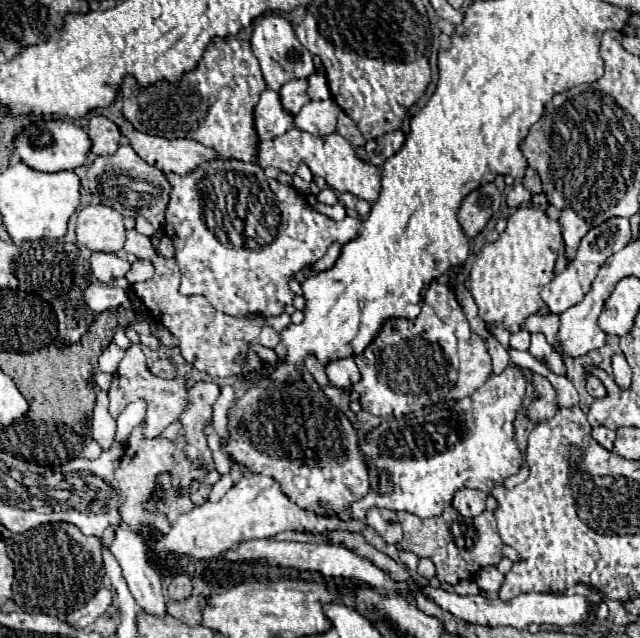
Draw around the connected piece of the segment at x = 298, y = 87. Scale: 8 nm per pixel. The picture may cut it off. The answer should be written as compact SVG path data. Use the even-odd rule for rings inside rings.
M287 81L287 85L283 85L279 91L283 107L291 113L299 113L299 109L309 101L307 89L309 89L307 81Z

